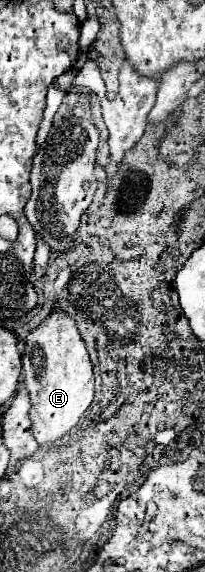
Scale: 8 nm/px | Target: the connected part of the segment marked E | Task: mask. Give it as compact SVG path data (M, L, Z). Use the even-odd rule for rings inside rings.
M51 313L31 331L23 353L23 381L31 397L31 429L39 445L49 445L67 435L93 401L93 369L85 343L67 313Z

